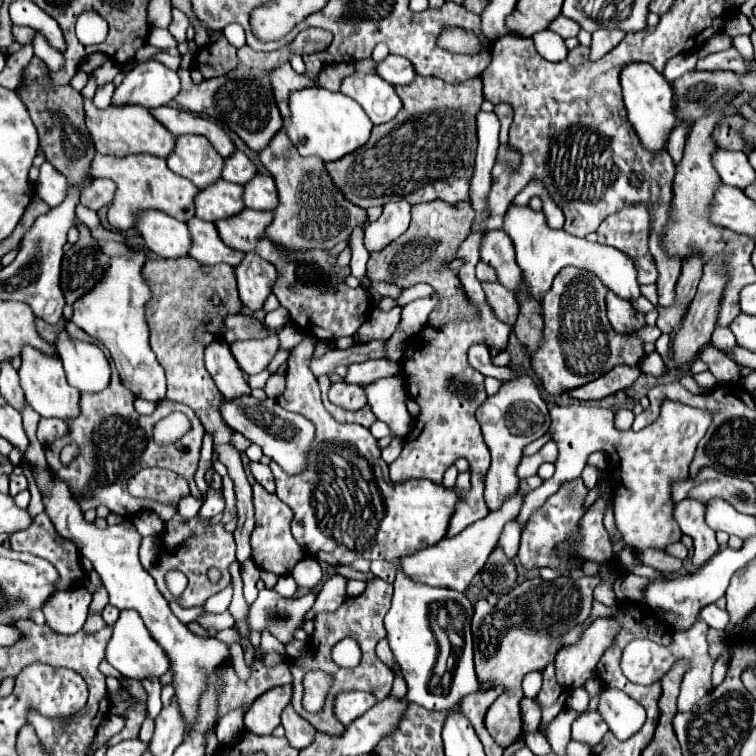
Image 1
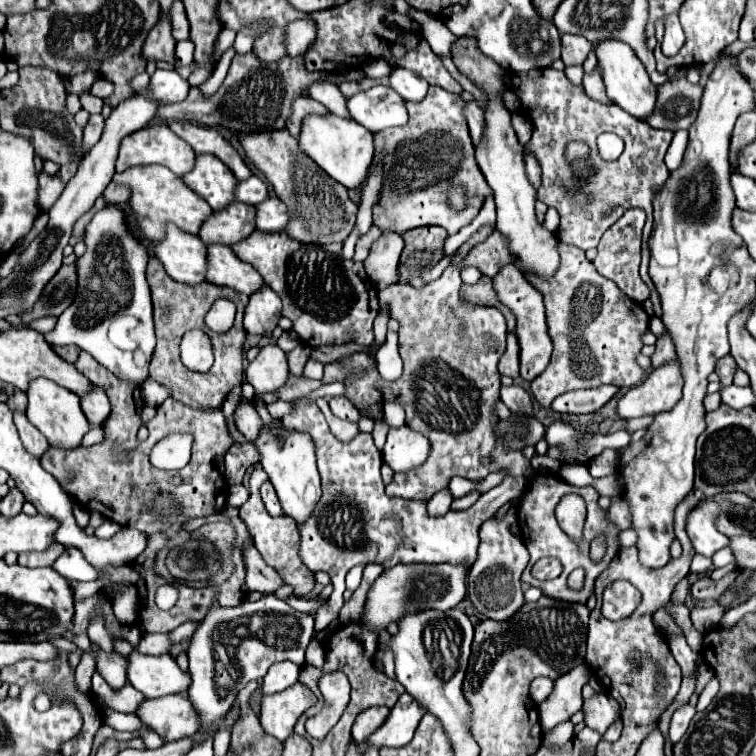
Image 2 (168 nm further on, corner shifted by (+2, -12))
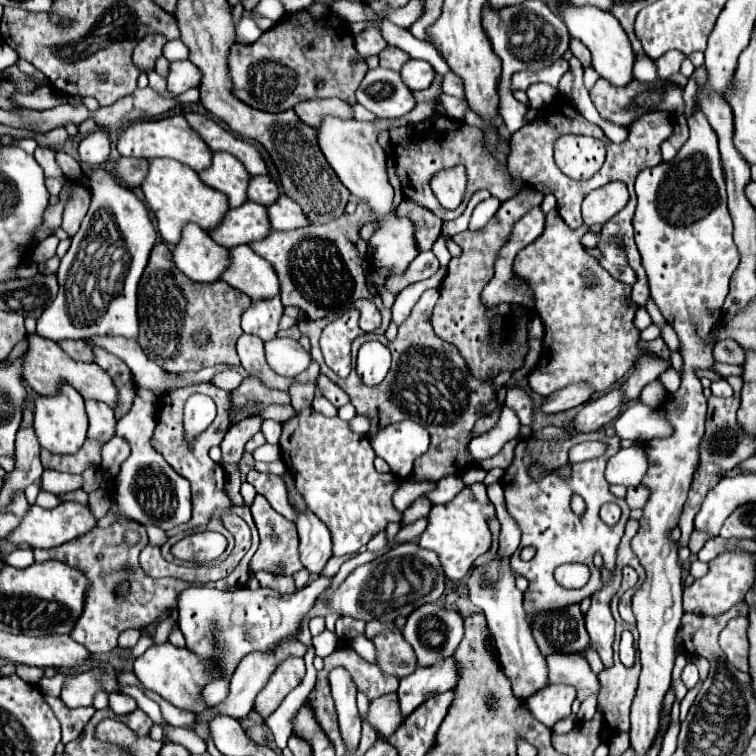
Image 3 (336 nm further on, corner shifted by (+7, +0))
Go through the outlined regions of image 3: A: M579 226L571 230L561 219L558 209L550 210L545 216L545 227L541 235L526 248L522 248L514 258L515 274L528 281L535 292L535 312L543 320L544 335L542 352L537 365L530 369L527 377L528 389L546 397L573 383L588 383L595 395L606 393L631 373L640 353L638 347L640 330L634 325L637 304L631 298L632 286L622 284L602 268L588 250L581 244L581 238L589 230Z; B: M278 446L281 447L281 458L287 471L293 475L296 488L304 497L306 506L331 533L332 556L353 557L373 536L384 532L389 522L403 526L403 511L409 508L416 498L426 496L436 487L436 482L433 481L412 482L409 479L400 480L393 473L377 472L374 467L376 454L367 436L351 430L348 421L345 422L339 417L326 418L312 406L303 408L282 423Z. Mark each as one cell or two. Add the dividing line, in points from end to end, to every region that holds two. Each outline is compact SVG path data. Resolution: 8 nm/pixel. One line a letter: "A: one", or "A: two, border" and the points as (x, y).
A: one
B: two, border (402, 480), (391, 499), (394, 506), (401, 513)

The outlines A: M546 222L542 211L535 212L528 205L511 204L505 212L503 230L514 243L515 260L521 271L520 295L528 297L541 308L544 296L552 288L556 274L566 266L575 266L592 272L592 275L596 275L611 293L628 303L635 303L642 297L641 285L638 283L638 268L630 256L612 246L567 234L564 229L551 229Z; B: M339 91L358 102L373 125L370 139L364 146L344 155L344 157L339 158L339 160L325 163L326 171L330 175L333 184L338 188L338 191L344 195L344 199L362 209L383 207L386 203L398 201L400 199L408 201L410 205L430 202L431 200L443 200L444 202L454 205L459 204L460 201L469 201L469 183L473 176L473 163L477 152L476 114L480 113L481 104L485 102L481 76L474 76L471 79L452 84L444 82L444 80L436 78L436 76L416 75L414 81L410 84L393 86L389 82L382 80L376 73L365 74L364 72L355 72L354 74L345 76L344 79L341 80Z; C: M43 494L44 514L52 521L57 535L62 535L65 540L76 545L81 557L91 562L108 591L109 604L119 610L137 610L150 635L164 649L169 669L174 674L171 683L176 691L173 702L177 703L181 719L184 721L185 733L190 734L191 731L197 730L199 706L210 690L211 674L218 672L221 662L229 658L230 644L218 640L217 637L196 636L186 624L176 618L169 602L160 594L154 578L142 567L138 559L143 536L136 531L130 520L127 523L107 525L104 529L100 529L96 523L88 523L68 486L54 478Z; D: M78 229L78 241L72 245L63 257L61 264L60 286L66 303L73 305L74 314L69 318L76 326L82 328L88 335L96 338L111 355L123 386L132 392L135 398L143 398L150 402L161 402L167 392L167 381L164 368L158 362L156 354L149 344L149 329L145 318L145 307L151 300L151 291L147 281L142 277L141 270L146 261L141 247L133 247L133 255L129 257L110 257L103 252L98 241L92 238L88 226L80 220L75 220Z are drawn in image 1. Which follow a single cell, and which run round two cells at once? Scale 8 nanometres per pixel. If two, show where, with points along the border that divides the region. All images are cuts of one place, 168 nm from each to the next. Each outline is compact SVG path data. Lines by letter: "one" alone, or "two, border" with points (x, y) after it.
A: one
B: two, border (395, 86), (394, 91), (399, 98), (401, 108), (388, 121), (373, 125)
C: one
D: two, border (111, 257), (103, 278), (73, 304)

